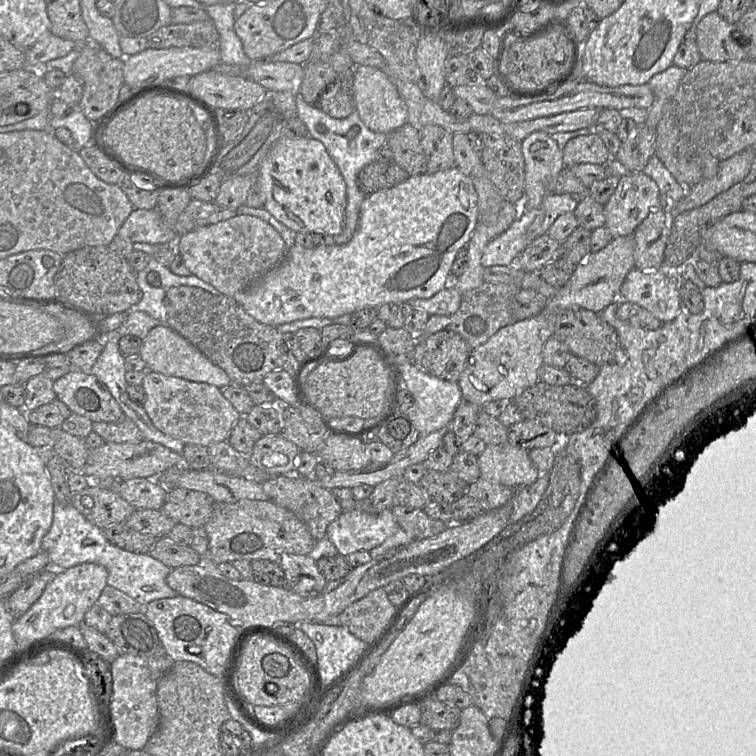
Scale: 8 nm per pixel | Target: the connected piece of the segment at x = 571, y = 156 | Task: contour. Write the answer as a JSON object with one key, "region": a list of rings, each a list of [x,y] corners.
{"region":[[[598,133],[570,139],[562,153],[566,168],[583,163],[606,165],[612,158]]]}

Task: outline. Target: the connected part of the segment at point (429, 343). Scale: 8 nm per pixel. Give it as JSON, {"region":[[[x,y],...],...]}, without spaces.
{"region":[[[442,330],[416,340],[412,361],[432,376],[458,382],[472,350],[459,334]]]}

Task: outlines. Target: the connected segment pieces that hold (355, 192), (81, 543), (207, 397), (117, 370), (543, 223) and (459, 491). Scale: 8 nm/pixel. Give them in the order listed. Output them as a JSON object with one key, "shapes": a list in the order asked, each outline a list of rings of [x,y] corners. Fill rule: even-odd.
{"shapes":[[[[296,95],[296,109],[297,116],[306,125],[310,137],[323,143],[345,181],[347,206],[345,209],[344,227],[340,234],[333,237],[336,245],[347,244],[356,231],[360,206],[366,197],[357,186],[357,175],[363,167],[374,162],[376,151],[387,142],[387,134],[371,131],[360,119],[356,110],[346,118],[332,118],[324,113],[317,105],[305,102],[299,95]],[[354,126],[359,127],[359,132],[354,138],[348,138],[347,134]]],[[[55,499],[52,525],[43,537],[41,549],[49,556],[50,568],[55,568],[56,570],[65,570],[81,563],[103,565],[108,572],[107,584],[126,593],[142,606],[146,606],[153,600],[173,598],[179,595],[166,582],[166,578],[172,568],[164,565],[148,553],[133,553],[111,544],[106,539],[104,530],[89,522],[70,502],[60,503]]],[[[146,371],[142,387],[145,391],[143,407],[153,425],[165,435],[180,440],[185,445],[195,444],[208,447],[212,443],[228,440],[233,426],[242,417],[223,396],[220,388],[214,385]]],[[[102,337],[98,342],[103,342],[103,350],[91,368],[90,374],[107,386],[113,398],[121,399],[122,393],[129,397],[125,379],[126,358],[119,351],[118,341]]],[[[548,193],[537,209],[526,209],[521,207],[521,211],[516,220],[507,230],[492,239],[485,248],[481,264],[484,268],[490,266],[507,266],[515,263],[515,258],[535,239],[547,234],[548,229],[560,215],[567,212],[574,212],[578,202],[569,194]]],[[[427,469],[419,485],[429,496],[429,500],[436,500],[453,504],[468,491],[468,486],[463,479],[451,470],[436,471]]]]}

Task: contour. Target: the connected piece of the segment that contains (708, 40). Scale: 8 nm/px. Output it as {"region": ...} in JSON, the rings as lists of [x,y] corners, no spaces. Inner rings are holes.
{"region":[[[717,11],[700,20],[696,27],[696,42],[704,60],[725,62],[747,59],[736,37],[735,25],[723,19]]]}

